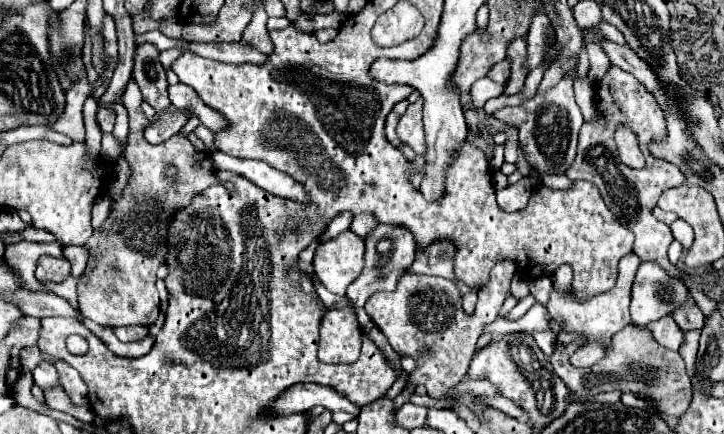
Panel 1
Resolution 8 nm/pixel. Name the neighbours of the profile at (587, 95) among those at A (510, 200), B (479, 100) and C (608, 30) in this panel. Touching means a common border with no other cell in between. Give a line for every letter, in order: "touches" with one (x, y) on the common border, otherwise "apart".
A: apart
B: apart
C: apart

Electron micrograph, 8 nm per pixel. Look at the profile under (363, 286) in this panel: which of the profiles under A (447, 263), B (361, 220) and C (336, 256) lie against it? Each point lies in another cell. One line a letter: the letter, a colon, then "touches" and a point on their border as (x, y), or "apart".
A: touches (411, 260)
B: touches (369, 231)
C: touches (361, 270)

